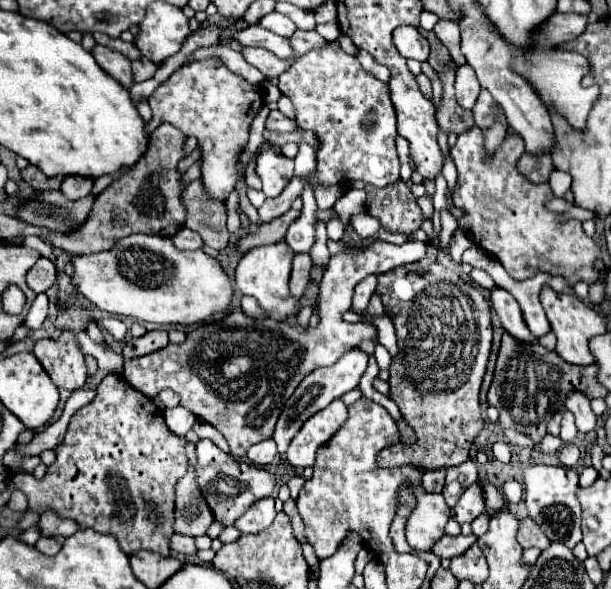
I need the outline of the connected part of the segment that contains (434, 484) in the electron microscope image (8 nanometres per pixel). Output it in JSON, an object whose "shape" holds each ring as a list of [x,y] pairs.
{"shape":[[[435,470],[435,472],[427,472],[421,476],[421,486],[425,492],[441,492],[443,490],[443,482],[445,482],[445,470]]]}

